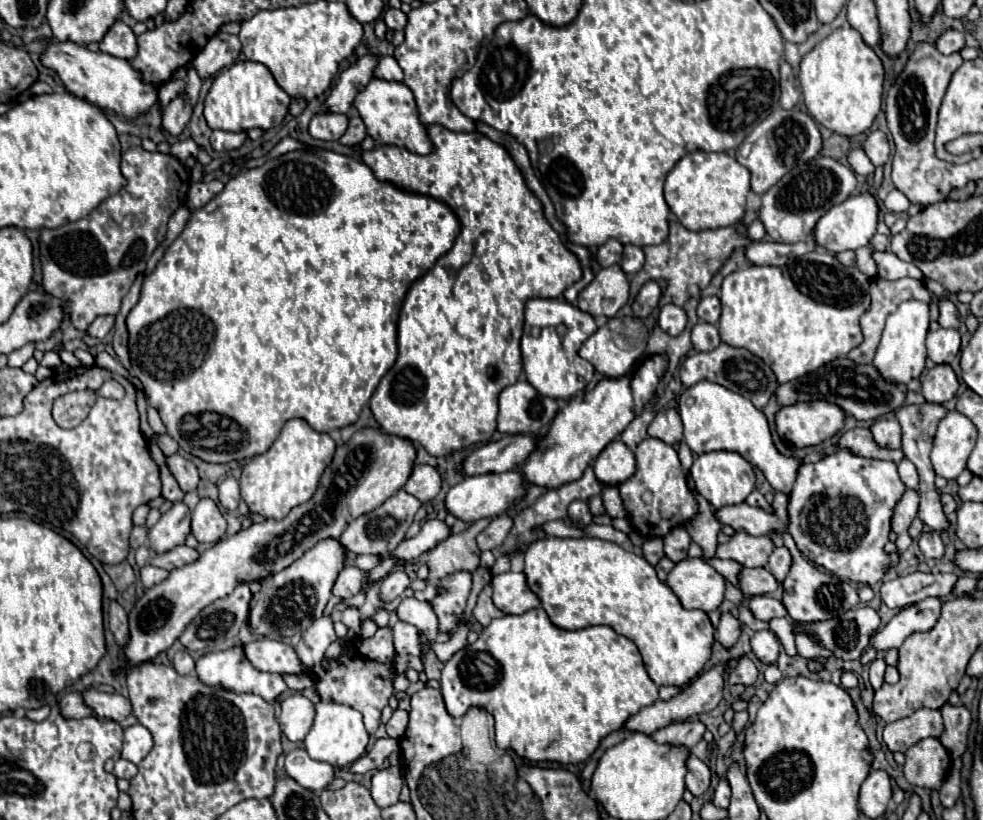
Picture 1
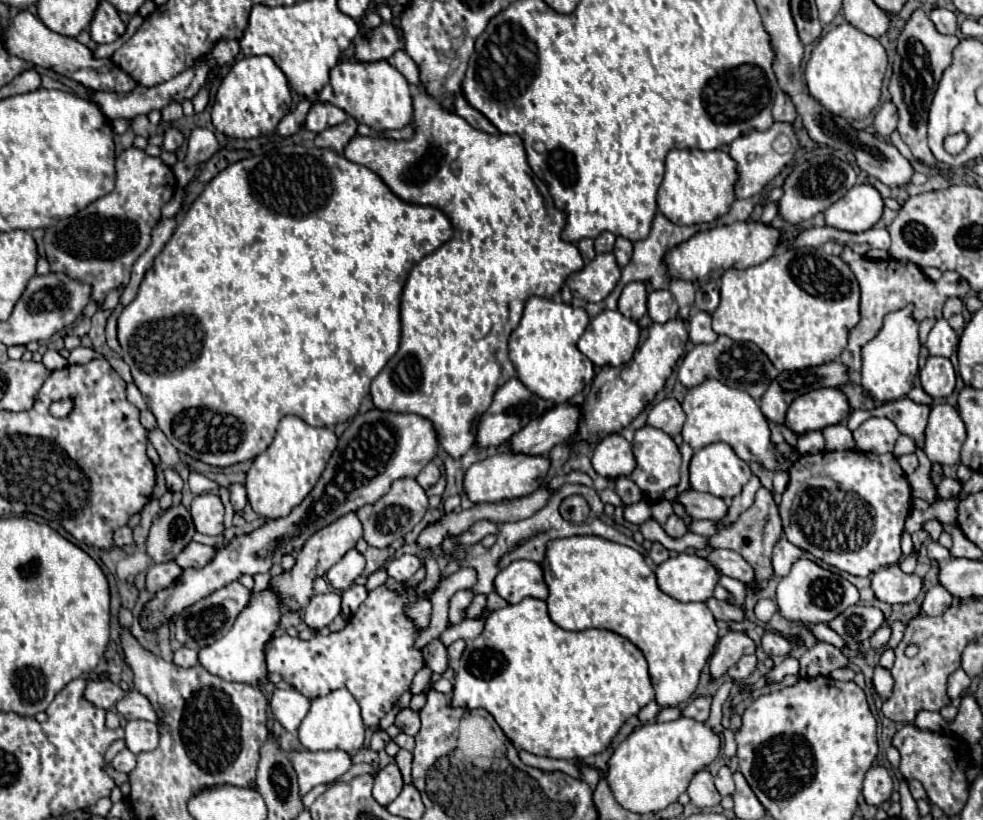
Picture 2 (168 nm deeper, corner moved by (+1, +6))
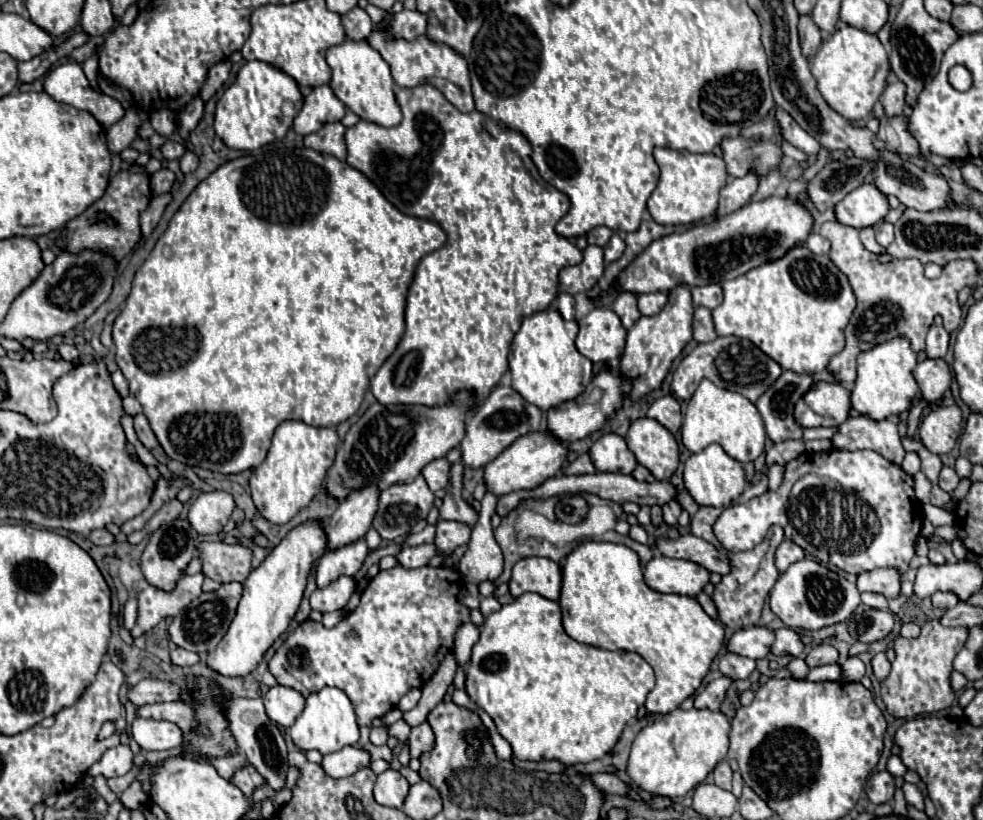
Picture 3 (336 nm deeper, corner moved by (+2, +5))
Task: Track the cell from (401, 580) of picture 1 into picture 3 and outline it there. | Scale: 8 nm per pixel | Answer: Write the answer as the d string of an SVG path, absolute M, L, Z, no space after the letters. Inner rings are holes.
M423 543L423 545L417 545L417 547L405 547L399 551L397 559L403 567L423 567L431 561L431 557L437 553L437 547L433 543Z

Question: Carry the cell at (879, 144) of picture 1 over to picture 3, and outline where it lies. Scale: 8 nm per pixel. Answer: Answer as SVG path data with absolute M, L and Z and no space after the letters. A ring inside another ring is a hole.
M891 77L881 95L881 103L885 107L885 115L901 115L905 109L905 83Z

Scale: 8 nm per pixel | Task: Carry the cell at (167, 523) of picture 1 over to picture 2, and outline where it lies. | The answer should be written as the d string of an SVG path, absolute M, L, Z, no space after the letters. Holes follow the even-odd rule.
M184 504L170 506L162 516L154 518L150 534L148 534L148 556L154 562L168 562L174 560L184 546L192 540L194 524L190 512Z

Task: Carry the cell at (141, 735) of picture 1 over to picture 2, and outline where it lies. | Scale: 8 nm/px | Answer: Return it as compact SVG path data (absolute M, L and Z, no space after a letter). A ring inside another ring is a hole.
M130 720L126 724L126 748L132 754L148 752L158 746L158 728L156 722L146 722L146 720Z

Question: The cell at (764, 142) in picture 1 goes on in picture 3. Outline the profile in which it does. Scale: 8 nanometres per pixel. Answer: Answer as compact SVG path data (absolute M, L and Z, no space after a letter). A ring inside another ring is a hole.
M749 173L743 179L731 177L727 181L727 185L721 189L717 217L725 217L725 215L741 209L751 199L751 195L757 191L757 185L759 185L759 179L755 173Z

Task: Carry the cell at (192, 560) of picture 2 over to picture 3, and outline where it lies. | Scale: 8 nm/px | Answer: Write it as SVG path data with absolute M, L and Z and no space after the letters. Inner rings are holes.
M201 541L199 543L203 559L203 575L217 581L243 583L251 573L251 549L245 545L227 545L223 541Z

